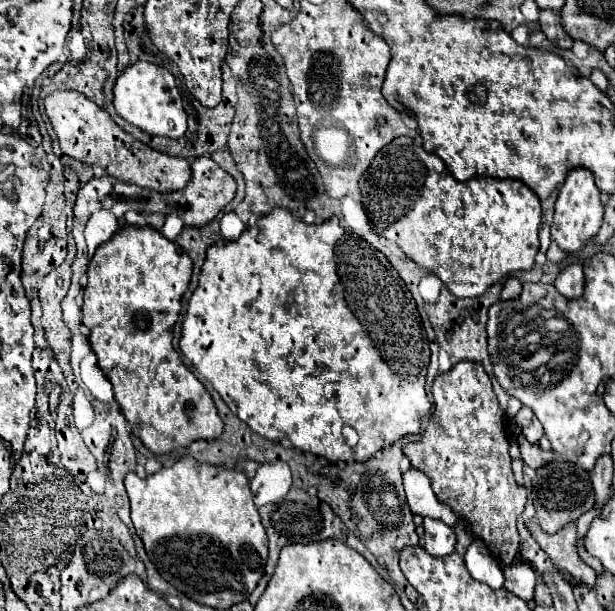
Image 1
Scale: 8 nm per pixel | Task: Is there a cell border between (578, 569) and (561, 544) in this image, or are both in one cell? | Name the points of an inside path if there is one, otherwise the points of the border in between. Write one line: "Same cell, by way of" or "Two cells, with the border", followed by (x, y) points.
Same cell, by way of (568, 557)

